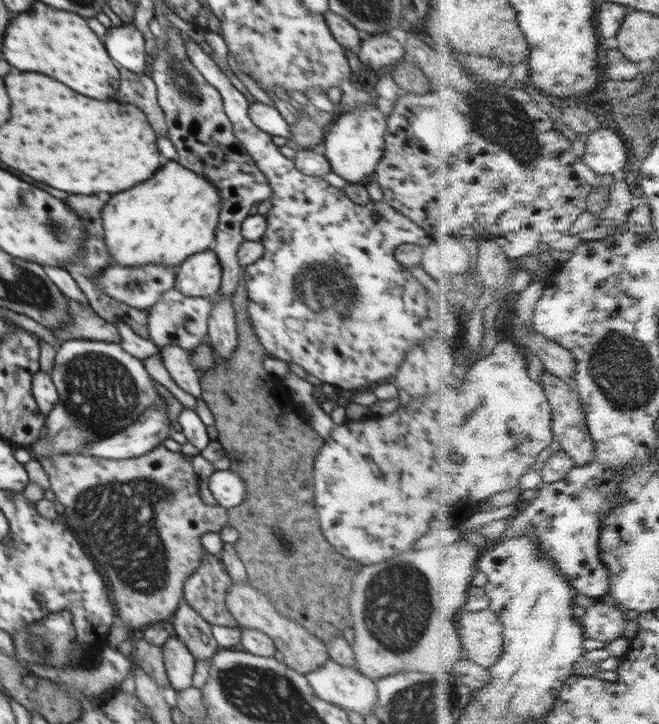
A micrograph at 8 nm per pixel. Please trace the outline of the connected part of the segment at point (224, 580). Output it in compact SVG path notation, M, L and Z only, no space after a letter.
M198 568L184 583L184 602L190 605L210 625L238 627L236 619L228 610L225 598L232 584L229 574L216 578L214 574Z

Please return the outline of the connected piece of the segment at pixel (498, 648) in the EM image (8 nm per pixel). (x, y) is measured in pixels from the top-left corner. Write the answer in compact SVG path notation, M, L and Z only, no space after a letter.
M494 609L466 611L461 615L460 635L466 655L484 667L497 665L504 654L506 627L501 614Z

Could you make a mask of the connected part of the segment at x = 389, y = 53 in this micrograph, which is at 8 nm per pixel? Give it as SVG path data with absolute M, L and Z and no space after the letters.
M380 33L363 36L357 52L362 64L380 74L385 66L391 69L397 60L404 57L405 49L390 34Z

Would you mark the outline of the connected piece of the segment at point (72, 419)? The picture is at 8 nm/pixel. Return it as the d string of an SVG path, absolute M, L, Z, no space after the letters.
M72 339L57 347L54 366L49 375L57 388L58 402L46 415L42 438L32 444L36 459L55 454L82 454L94 437L110 436L130 426L149 406L159 405L165 399L158 394L152 378L144 367L141 356L132 356L121 343L100 342L96 339Z

